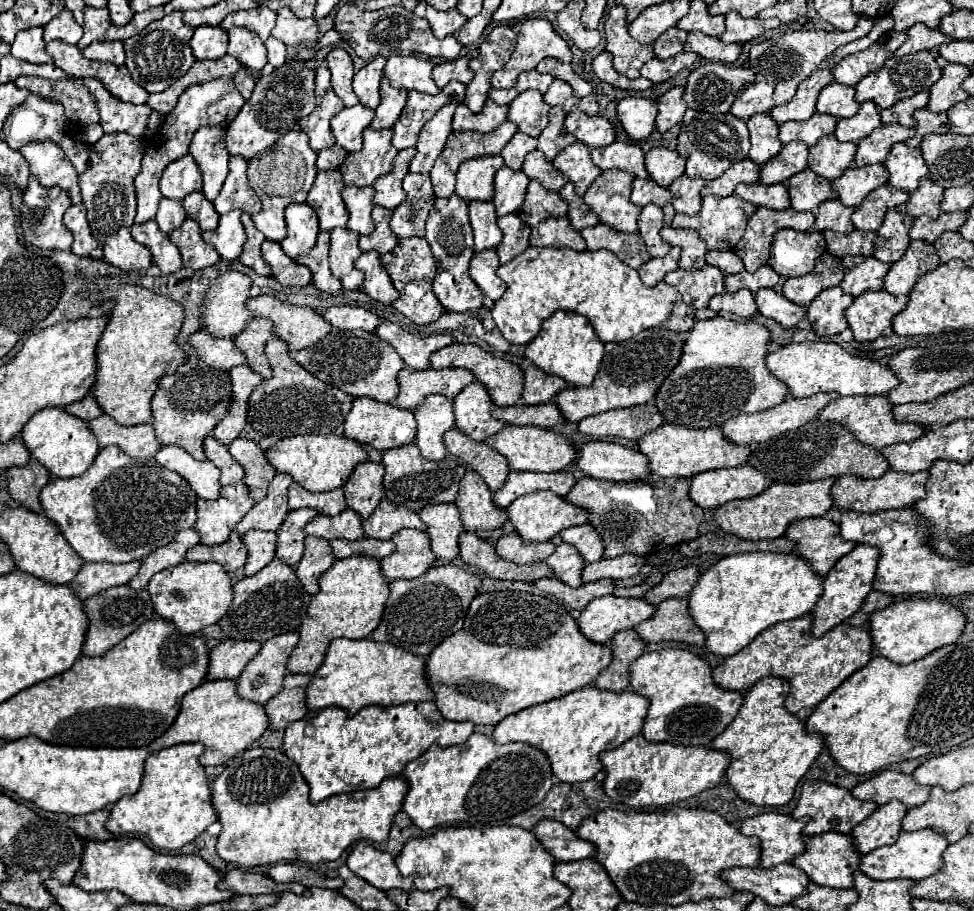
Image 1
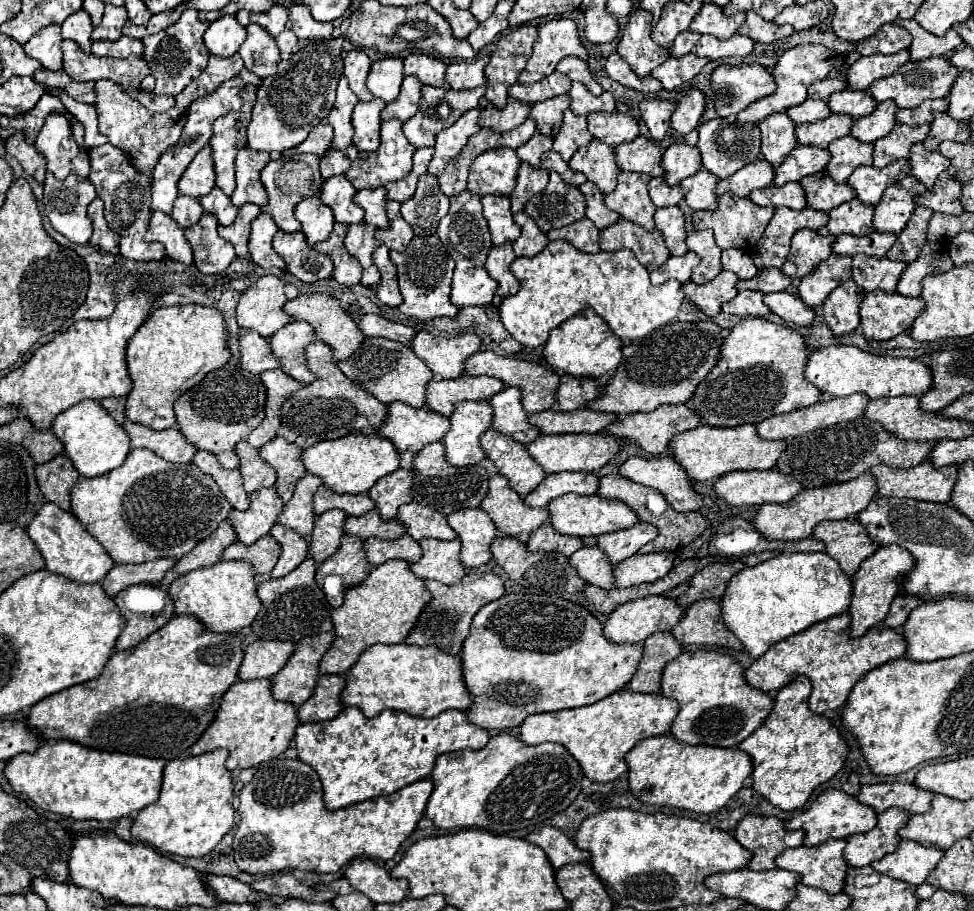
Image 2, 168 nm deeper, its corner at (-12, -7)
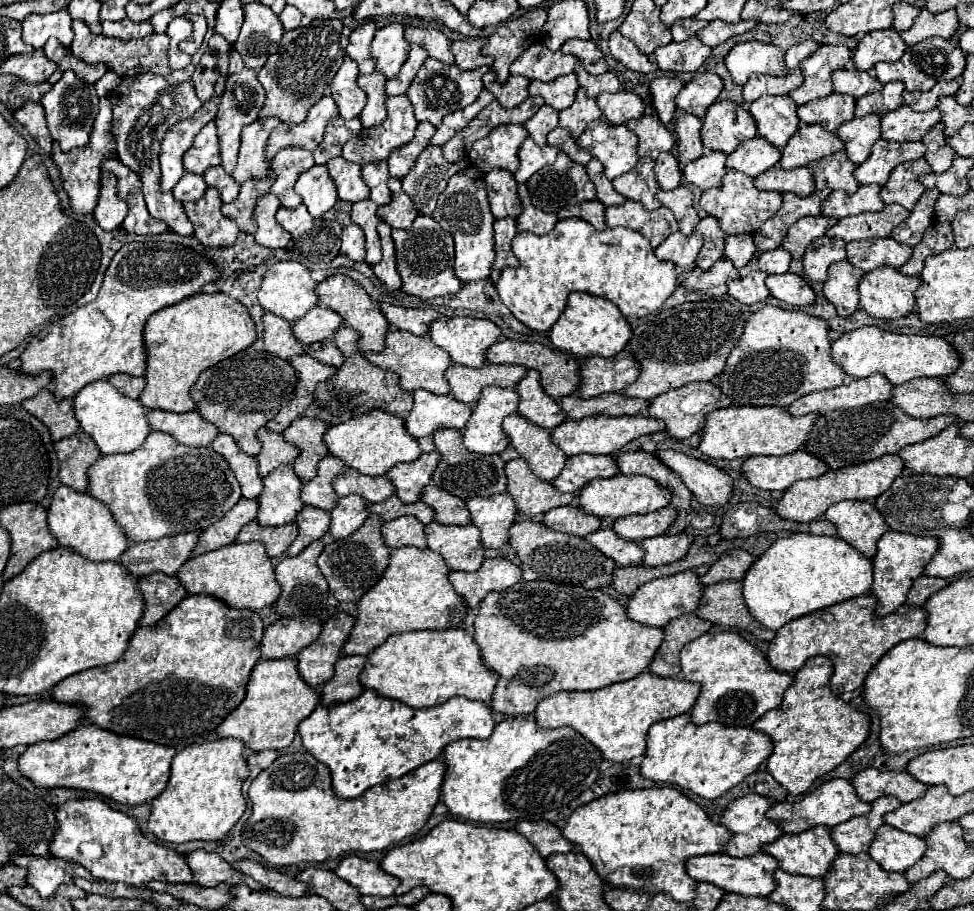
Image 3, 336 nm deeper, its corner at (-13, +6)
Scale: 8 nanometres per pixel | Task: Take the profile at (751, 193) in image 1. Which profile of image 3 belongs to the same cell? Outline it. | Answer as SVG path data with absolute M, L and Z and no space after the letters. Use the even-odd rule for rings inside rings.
M773 167L767 173L755 177L755 187L761 191L779 191L779 193L789 191L795 195L811 195L815 191L815 181L807 167L797 167L793 171Z

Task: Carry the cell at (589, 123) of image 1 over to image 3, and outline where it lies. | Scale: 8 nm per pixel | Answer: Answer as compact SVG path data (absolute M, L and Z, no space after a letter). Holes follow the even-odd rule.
M629 91L619 93L601 93L597 97L597 105L603 111L603 117L613 125L623 125L631 119L637 119L643 115L643 101Z

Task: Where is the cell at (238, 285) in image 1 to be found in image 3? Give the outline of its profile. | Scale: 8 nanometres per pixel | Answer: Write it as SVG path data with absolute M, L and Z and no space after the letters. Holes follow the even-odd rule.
M281 261L281 263L275 263L267 273L265 273L265 279L261 283L261 289L259 289L259 303L265 311L271 311L287 321L297 321L301 319L311 307L315 307L319 303L319 297L315 293L315 287L317 287L317 281L311 279L311 271L299 263L299 261Z

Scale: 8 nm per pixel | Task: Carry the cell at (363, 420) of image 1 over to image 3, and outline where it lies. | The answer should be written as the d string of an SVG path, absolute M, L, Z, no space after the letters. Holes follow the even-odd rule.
M415 391L413 411L405 419L405 427L409 435L415 439L433 435L437 429L453 427L463 429L473 413L473 405L459 403L451 395L435 395L429 391Z

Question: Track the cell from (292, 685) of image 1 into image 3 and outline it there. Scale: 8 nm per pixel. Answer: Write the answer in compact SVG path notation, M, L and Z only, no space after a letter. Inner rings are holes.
M343 655L335 665L335 677L323 685L321 691L321 703L333 705L333 703L345 703L363 693L359 673L363 671L367 663L367 657L361 655Z

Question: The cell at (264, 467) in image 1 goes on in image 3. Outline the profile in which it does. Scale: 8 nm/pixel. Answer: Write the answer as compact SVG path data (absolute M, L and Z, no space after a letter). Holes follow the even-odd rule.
M299 417L291 423L291 427L283 433L285 441L299 447L299 457L295 459L295 473L303 481L311 481L317 475L317 463L327 455L327 445L323 435L327 431L327 423L311 417Z

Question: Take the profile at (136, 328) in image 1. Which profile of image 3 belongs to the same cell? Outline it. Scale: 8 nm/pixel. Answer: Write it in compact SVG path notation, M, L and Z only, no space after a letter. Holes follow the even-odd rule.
M199 293L153 313L145 325L145 345L149 355L145 373L147 387L139 401L147 409L173 413L193 411L197 405L189 391L201 371L247 349L255 339L257 331L249 311L237 299L223 293Z

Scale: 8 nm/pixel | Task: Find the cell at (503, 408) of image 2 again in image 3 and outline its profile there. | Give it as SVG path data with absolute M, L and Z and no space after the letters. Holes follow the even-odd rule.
M529 371L521 379L521 383L517 385L517 393L521 395L519 413L531 423L537 423L545 429L555 429L567 419L561 405L557 405L557 401L549 397L541 387L539 375L535 371Z

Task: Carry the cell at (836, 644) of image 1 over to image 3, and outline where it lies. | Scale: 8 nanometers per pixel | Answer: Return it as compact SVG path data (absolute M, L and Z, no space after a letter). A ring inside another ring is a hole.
M861 595L857 599L847 599L843 603L825 607L821 611L803 615L783 625L769 645L769 663L783 673L799 671L809 657L825 655L833 661L835 673L831 677L831 691L835 695L855 691L863 685L867 673L877 665L877 661L897 643L913 637L921 637L927 627L927 613L923 607L901 605L895 613L879 617L875 613L877 599L873 595Z

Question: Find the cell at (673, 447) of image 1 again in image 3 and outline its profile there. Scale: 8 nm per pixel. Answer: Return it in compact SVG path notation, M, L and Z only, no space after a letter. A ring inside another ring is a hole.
M725 407L711 411L707 415L705 433L701 437L701 453L713 459L745 459L753 455L787 455L801 449L809 437L809 429L813 429L813 421L817 421L817 413L809 413L803 417L793 417L785 407Z

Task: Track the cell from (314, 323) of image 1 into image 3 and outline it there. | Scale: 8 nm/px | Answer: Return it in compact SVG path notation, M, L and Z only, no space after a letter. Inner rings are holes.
M331 275L317 285L317 295L319 295L319 305L325 305L325 307L341 313L345 323L361 335L361 339L359 339L361 351L381 353L381 349L385 349L385 333L389 331L389 321L385 321L385 317L379 309L379 303L375 299L371 299L357 281L353 281L347 275Z

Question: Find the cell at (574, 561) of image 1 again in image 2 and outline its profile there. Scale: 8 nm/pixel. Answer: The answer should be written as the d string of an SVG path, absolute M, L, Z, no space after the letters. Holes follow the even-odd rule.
M598 546L580 548L570 556L570 564L576 568L576 572L580 574L580 578L584 578L586 584L594 584L602 590L614 588L612 566Z

